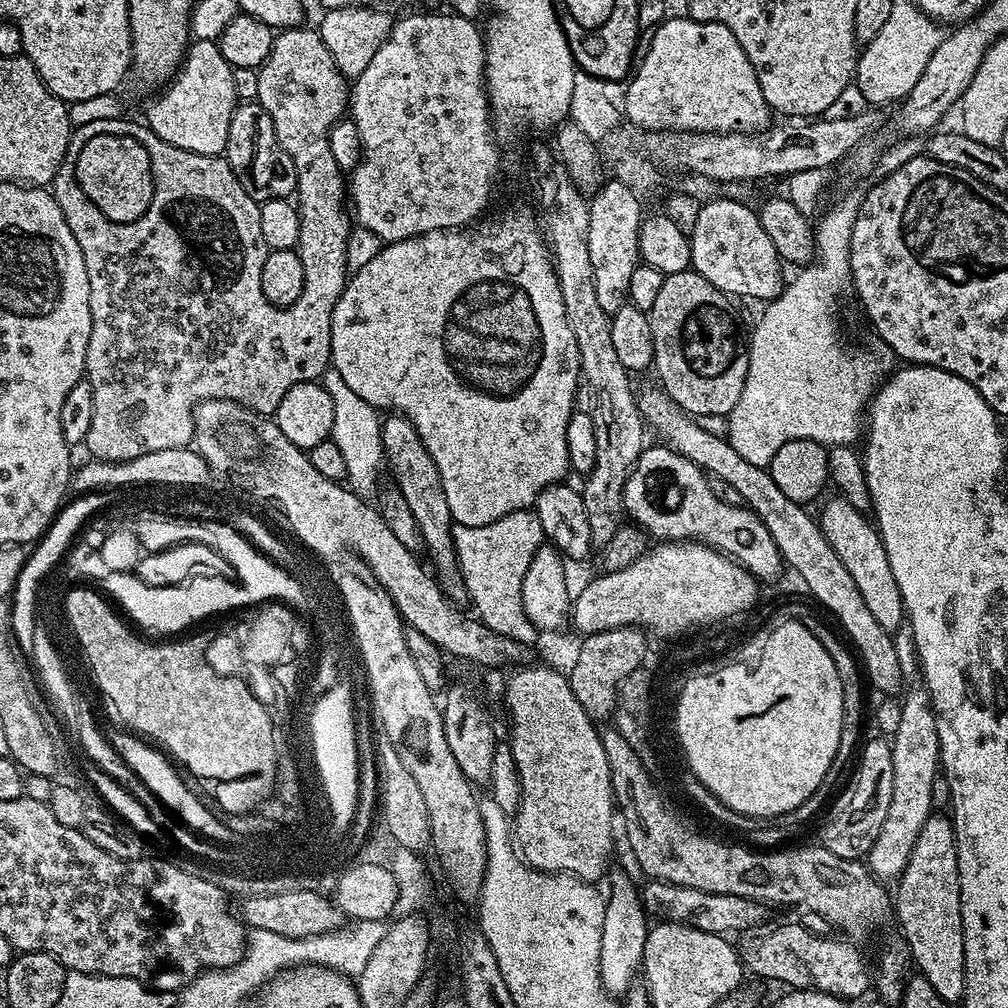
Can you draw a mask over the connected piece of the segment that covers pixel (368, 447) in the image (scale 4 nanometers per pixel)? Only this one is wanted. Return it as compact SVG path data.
M329 370L324 373L322 383L330 394L330 402L334 402L334 426L330 439L337 444L346 462L347 487L361 498L371 497L377 491L376 479L380 476L380 468L382 472L385 459L384 443L380 437L381 413L373 408L370 402L354 394L354 390L350 390L350 386L342 382L342 374Z

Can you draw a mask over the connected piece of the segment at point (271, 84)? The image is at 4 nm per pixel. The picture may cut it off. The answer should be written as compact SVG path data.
M315 27L286 28L275 33L272 49L258 70L258 99L268 92L266 108L288 108L288 120L304 120L304 132L332 128L350 104L350 84L340 73Z

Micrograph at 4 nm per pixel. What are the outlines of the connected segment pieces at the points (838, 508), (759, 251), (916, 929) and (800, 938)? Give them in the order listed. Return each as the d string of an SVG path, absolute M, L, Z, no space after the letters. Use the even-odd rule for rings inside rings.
M833 495L833 500L824 504L824 509L818 512L818 523L822 534L826 534L826 542L834 546L834 554L842 558L842 566L850 570L850 578L858 585L870 614L889 634L896 634L906 620L904 599L898 590L898 582L894 582L894 570L890 570L890 558L886 558L886 546L882 542L875 523L865 513L854 510L850 502L843 500L840 495Z
M712 198L701 203L698 222L690 235L692 242L691 267L720 292L749 296L767 302L776 299L786 283L780 277L782 261L774 250L774 242L762 230L759 215L736 200Z
M933 814L928 817L928 821L922 826L922 830L918 830L918 842L914 842L914 850L910 850L910 858L904 867L904 873L898 878L898 883L894 888L894 916L900 919L899 935L903 936L907 942L908 948L912 951L912 964L917 968L919 975L926 978L926 982L930 982L930 986L934 986L934 990L938 990L938 994L950 1006L956 1006L964 999L964 931L962 930L962 902L960 901L960 875L958 874L958 850L956 849L956 835L954 834L954 826L951 819L944 814Z
M799 922L782 924L744 950L742 960L751 973L784 982L791 989L829 992L850 1000L862 995L867 988L869 991L872 980L864 968L859 948L848 940L834 937L817 936Z

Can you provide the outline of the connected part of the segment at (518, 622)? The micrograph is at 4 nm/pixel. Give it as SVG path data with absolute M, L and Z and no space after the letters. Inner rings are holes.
M535 511L511 512L505 516L489 519L482 526L459 526L455 529L456 561L460 563L460 573L464 579L464 589L468 592L470 604L476 607L475 615L480 623L485 624L500 636L511 640L520 640L520 632L533 631L530 618L526 614L522 600L522 584L526 570L530 570L532 556L545 543L544 531Z

